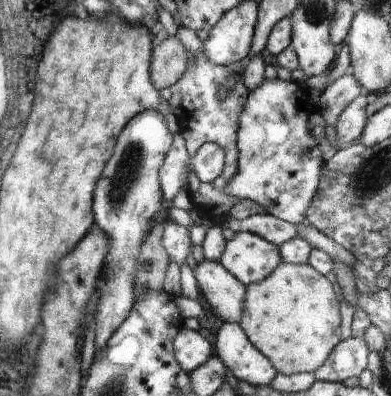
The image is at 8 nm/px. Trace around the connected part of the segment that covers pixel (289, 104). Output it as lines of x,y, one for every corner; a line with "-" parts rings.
267,79
261,82
255,90
248,90
247,100
239,114
238,145
239,145
239,174
231,178
231,186
227,186
227,194
233,198
247,198
255,204
261,204
270,215
276,216
293,224
306,220
307,209
310,208
314,194
318,190
322,176
322,166
325,158
311,130
309,116
316,109
309,95
307,86
293,79

